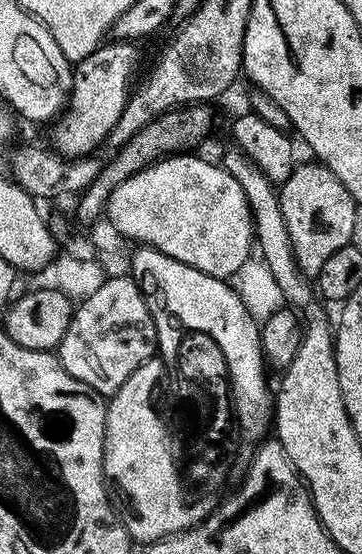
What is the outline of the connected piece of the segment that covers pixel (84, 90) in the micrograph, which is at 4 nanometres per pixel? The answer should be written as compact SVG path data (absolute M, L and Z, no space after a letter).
M109 40L98 46L94 54L88 54L82 62L73 66L73 87L68 103L60 117L52 123L53 131L49 134L53 141L52 149L57 154L68 159L84 158L92 155L100 142L108 139L128 103L134 85L133 77L141 62L137 49L131 42Z

